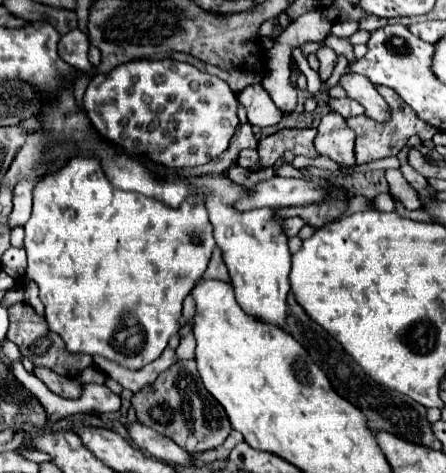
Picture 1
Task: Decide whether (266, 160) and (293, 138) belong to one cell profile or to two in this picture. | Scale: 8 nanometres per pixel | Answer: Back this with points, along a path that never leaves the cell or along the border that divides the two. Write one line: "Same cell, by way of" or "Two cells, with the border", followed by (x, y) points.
Same cell, by way of (272, 139)

